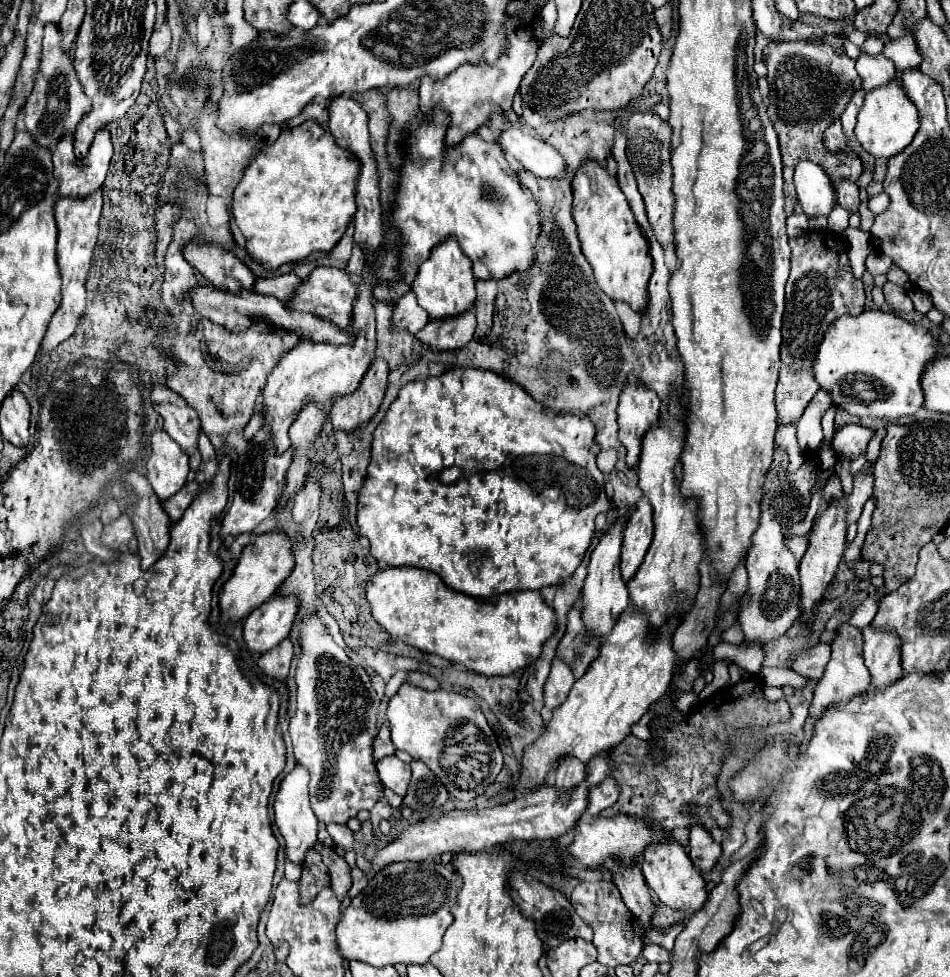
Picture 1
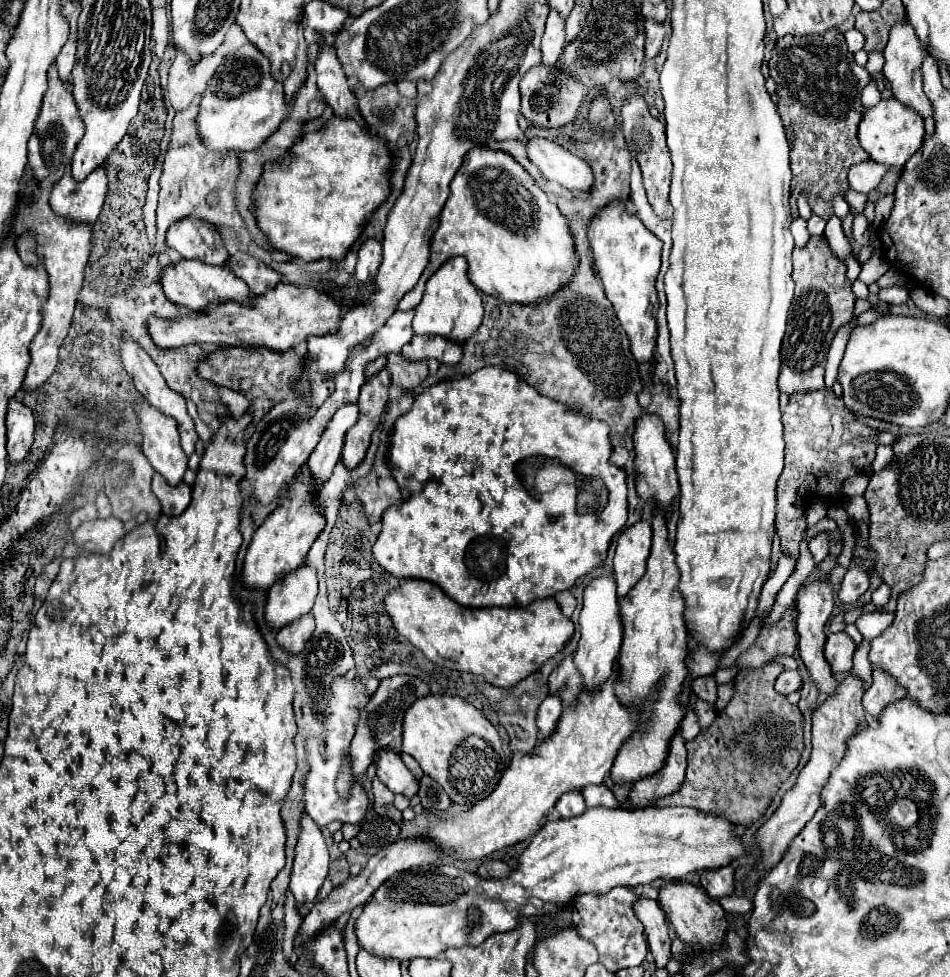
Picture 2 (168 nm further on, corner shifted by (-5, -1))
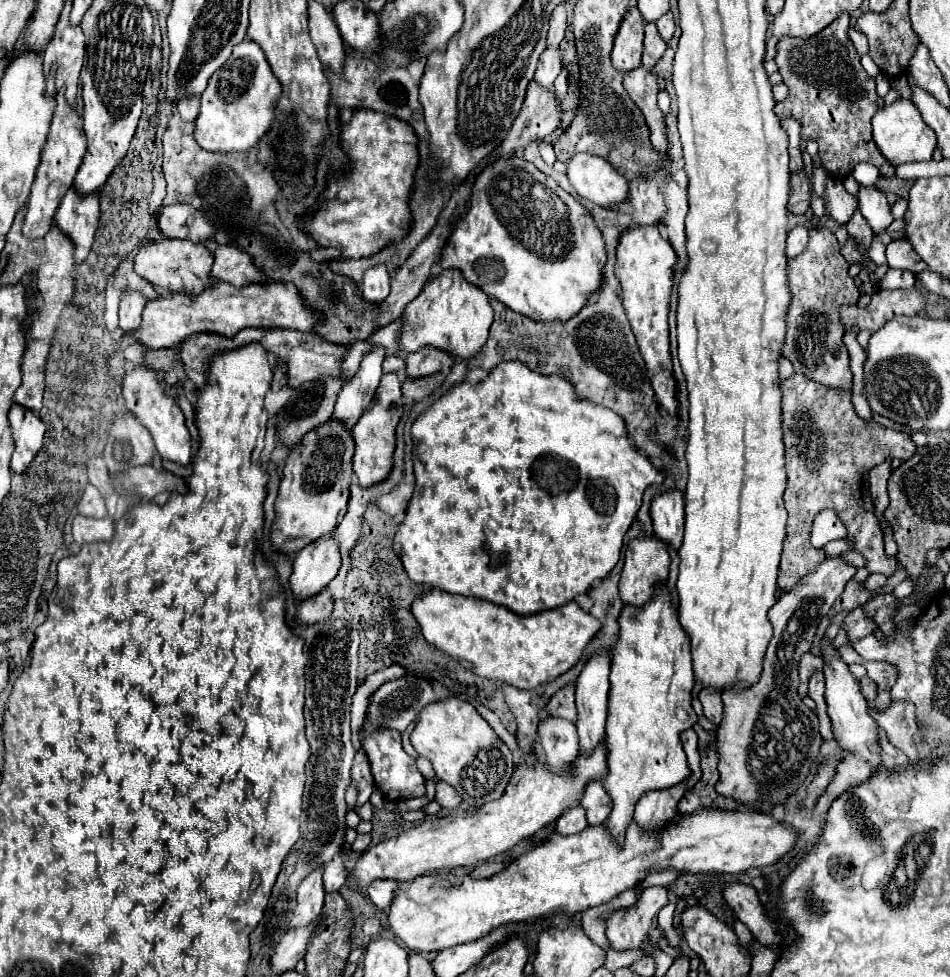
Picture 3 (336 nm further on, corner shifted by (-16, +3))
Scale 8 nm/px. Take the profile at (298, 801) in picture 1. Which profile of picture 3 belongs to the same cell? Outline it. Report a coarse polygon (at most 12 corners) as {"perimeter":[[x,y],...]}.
{"perimeter":[[322,869],[298,887],[298,905],[288,929],[306,927],[324,905]]}

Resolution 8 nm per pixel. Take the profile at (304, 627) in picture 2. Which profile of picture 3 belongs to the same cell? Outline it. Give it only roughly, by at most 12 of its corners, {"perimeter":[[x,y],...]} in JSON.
{"perimeter":[[326,587],[298,605],[304,623],[332,613],[334,597]]}

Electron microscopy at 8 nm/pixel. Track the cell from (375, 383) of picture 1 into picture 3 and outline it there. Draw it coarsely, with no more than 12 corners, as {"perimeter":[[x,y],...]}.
{"perimeter":[[384,375],[352,427],[360,487],[388,479],[402,383]]}

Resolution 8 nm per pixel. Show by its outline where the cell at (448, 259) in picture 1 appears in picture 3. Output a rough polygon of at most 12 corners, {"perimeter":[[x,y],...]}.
{"perimeter":[[458,269],[404,307],[398,355],[470,359],[488,339],[488,295]]}

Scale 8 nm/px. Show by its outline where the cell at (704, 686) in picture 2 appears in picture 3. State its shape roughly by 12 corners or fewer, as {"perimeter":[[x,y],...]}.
{"perimeter":[[700,691],[704,715],[714,725],[724,717],[720,691]]}

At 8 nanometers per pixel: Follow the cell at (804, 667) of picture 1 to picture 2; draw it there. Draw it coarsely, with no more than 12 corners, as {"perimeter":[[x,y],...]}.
{"perimeter":[[831,633],[825,659],[833,673],[851,673],[855,643]]}

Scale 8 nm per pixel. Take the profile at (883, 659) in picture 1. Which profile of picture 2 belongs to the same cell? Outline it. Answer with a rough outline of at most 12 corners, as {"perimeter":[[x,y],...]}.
{"perimeter":[[883,669],[863,695],[871,717],[907,691]]}

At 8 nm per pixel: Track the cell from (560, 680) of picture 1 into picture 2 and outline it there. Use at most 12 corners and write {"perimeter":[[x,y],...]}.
{"perimeter":[[545,697],[539,705],[539,739],[553,733],[561,715],[561,697]]}

